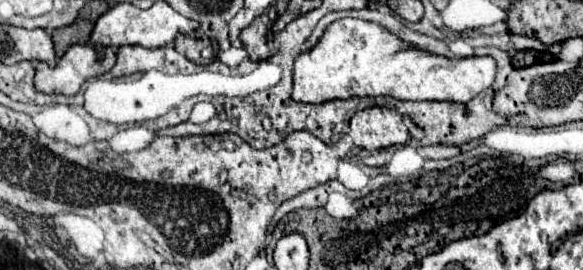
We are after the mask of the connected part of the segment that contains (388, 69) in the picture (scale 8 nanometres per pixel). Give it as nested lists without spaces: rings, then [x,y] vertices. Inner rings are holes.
[[[340,19],[326,27],[318,43],[300,53],[294,59],[294,85],[290,99],[296,103],[326,103],[334,99],[352,99],[352,97],[376,97],[390,95],[402,101],[454,101],[468,103],[480,91],[488,89],[496,77],[496,63],[492,57],[466,57],[466,59],[448,59],[424,49],[414,47],[412,43],[402,41],[398,35],[390,33],[386,27],[364,21],[364,19]]]

